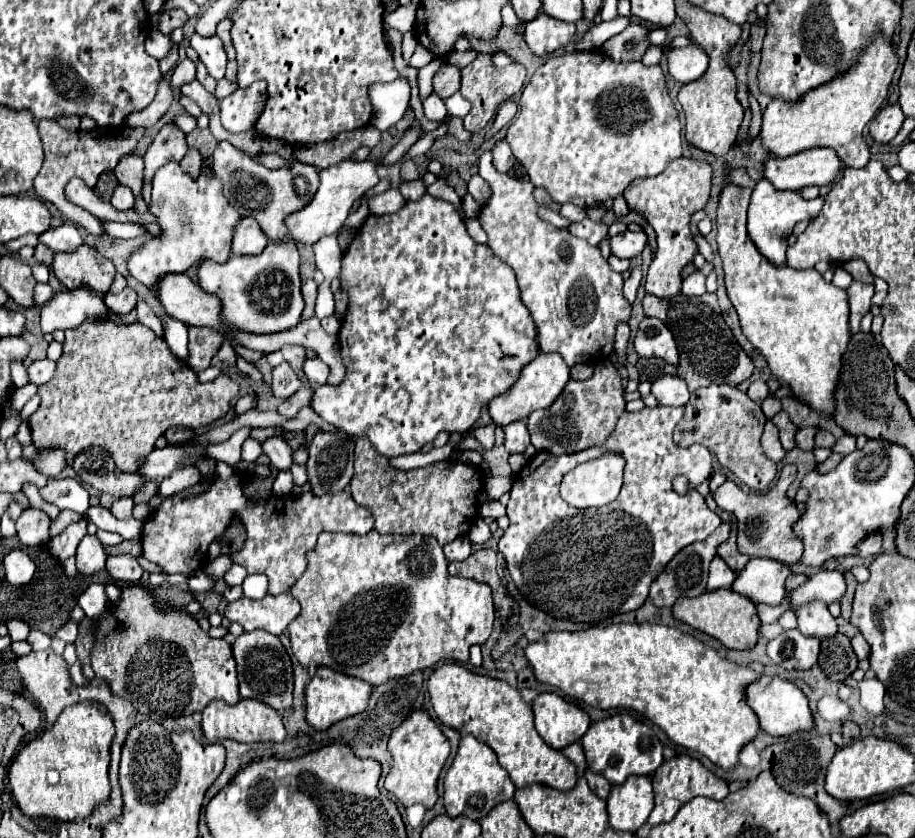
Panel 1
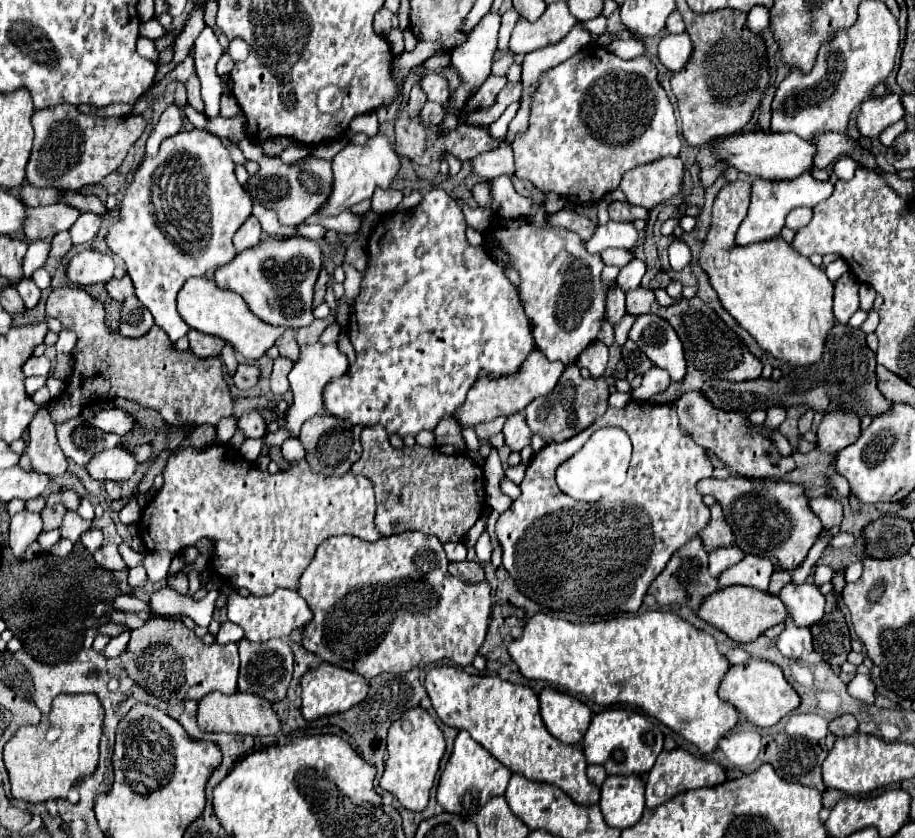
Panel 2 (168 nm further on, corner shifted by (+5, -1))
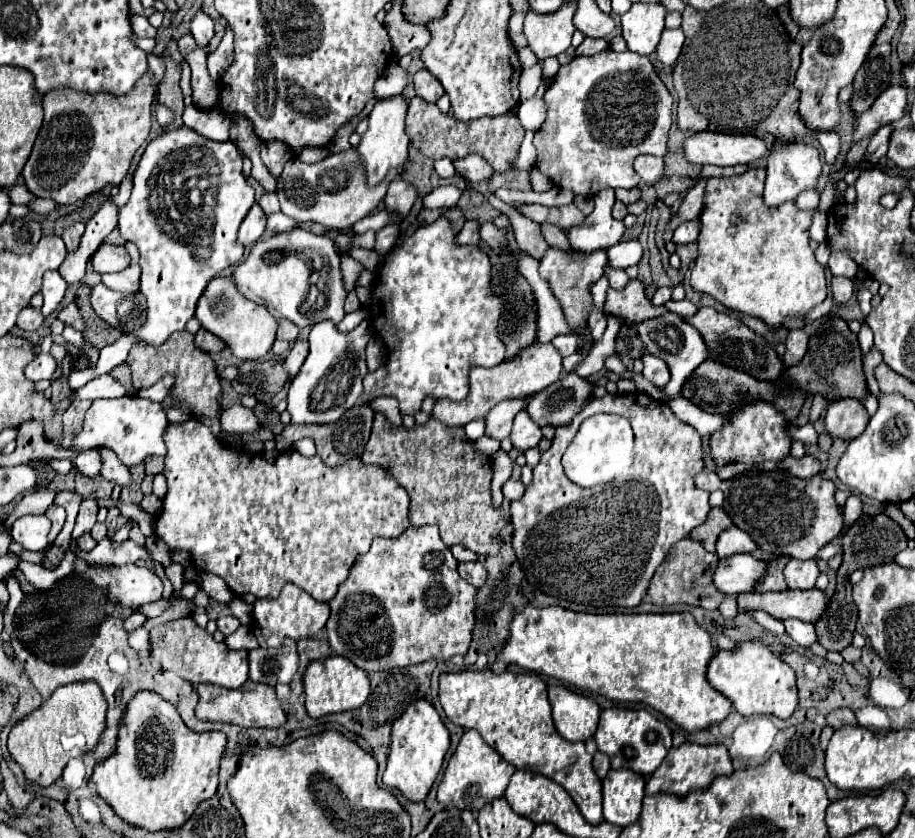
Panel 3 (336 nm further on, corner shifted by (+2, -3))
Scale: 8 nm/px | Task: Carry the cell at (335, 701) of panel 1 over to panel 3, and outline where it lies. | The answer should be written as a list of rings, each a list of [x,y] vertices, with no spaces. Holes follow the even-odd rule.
[[[339,654],[323,660],[313,660],[303,674],[303,686],[305,686],[305,708],[311,718],[321,718],[333,712],[355,710],[363,706],[365,700],[369,698],[367,672],[353,666],[353,662],[349,662],[347,658],[341,658]]]

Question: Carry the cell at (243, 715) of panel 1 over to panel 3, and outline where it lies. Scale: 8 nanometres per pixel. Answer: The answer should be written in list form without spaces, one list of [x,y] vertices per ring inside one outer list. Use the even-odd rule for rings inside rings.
[[[245,682],[237,690],[213,686],[213,684],[199,684],[199,704],[195,708],[195,716],[199,720],[211,720],[211,722],[229,722],[243,728],[279,728],[287,722],[287,714],[279,706],[277,694],[273,686],[257,684],[257,682]]]

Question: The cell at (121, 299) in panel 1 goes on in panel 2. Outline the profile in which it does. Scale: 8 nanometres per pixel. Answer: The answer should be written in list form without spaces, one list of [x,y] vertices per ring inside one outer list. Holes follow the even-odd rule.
[[[124,276],[122,280],[110,280],[106,284],[106,290],[108,290],[110,298],[116,302],[122,302],[122,300],[126,300],[126,296],[134,294],[134,286],[132,286],[130,276]]]

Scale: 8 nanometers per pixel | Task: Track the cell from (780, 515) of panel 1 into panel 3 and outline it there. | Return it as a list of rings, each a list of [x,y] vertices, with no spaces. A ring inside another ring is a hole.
[[[757,466],[755,470],[743,472],[731,480],[721,480],[715,472],[703,470],[695,476],[695,484],[707,492],[723,490],[723,508],[733,524],[747,530],[757,546],[775,558],[781,554],[799,560],[815,558],[817,552],[835,540],[845,526],[843,508],[835,502],[837,488],[831,480],[819,474],[813,478],[797,478],[777,470],[775,466]]]

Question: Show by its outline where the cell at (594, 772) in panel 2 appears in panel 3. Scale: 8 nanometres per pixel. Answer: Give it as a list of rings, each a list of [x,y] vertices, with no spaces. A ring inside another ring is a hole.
[[[597,750],[595,756],[593,756],[593,770],[595,770],[595,774],[603,780],[605,774],[609,772],[609,768],[611,768],[611,766],[609,766],[609,758]]]

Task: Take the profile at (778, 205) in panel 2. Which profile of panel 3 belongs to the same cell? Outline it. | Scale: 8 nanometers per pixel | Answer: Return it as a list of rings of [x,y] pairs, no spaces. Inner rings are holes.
[[[775,138],[773,154],[769,154],[767,160],[767,182],[765,182],[765,204],[767,206],[779,206],[781,202],[795,200],[803,190],[811,190],[817,186],[817,178],[821,174],[821,160],[819,160],[819,150],[803,144],[803,142],[793,142],[785,138]]]

